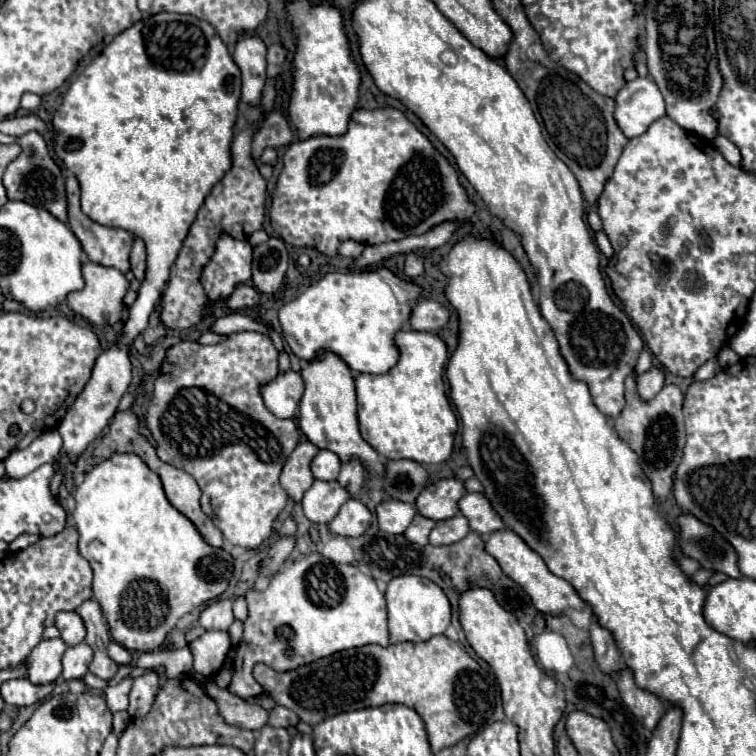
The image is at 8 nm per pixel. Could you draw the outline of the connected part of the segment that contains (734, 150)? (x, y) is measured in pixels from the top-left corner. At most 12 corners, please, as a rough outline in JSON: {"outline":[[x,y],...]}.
{"outline":[[719,135],[713,145],[731,165],[740,166],[739,149]]}

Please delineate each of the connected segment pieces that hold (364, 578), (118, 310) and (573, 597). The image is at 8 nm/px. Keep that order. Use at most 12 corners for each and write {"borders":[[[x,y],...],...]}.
{"borders":[[[313,552],[245,594],[229,690],[365,644],[387,606],[357,566]],[[83,264],[85,288],[67,296],[75,314],[117,324],[129,290],[115,268]],[[505,528],[485,550],[539,612],[585,608],[567,580]]]}

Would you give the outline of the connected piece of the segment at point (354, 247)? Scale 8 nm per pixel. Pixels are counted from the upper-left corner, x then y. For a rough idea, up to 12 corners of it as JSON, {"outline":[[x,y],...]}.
{"outline":[[354,240],[343,241],[339,254],[357,259],[365,248]]}

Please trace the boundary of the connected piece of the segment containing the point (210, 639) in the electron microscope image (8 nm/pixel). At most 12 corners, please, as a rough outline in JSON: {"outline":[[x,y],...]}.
{"outline":[[205,632],[189,646],[195,672],[211,678],[231,648],[227,632]]}

